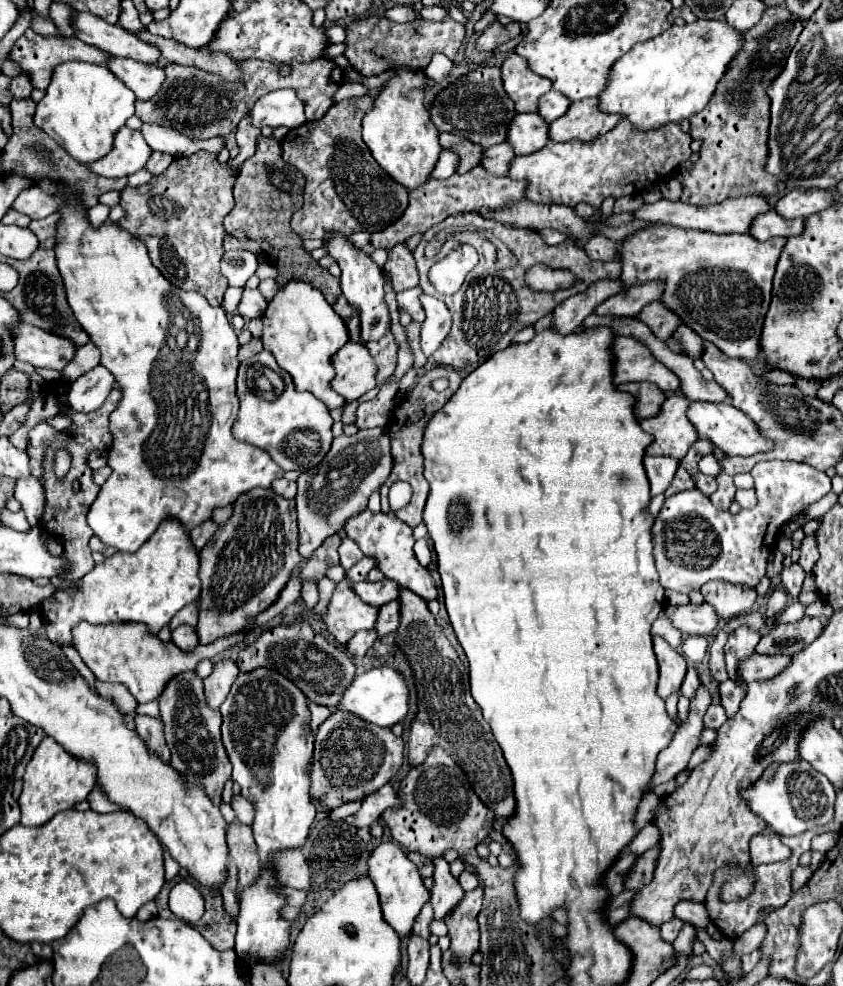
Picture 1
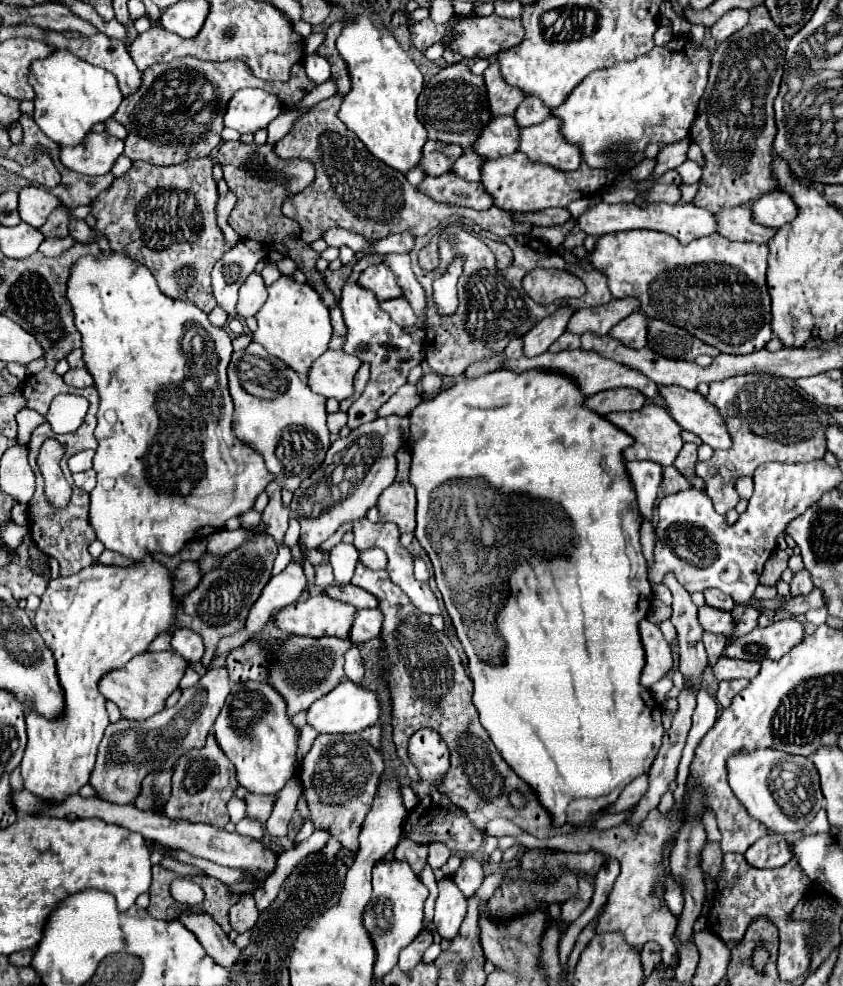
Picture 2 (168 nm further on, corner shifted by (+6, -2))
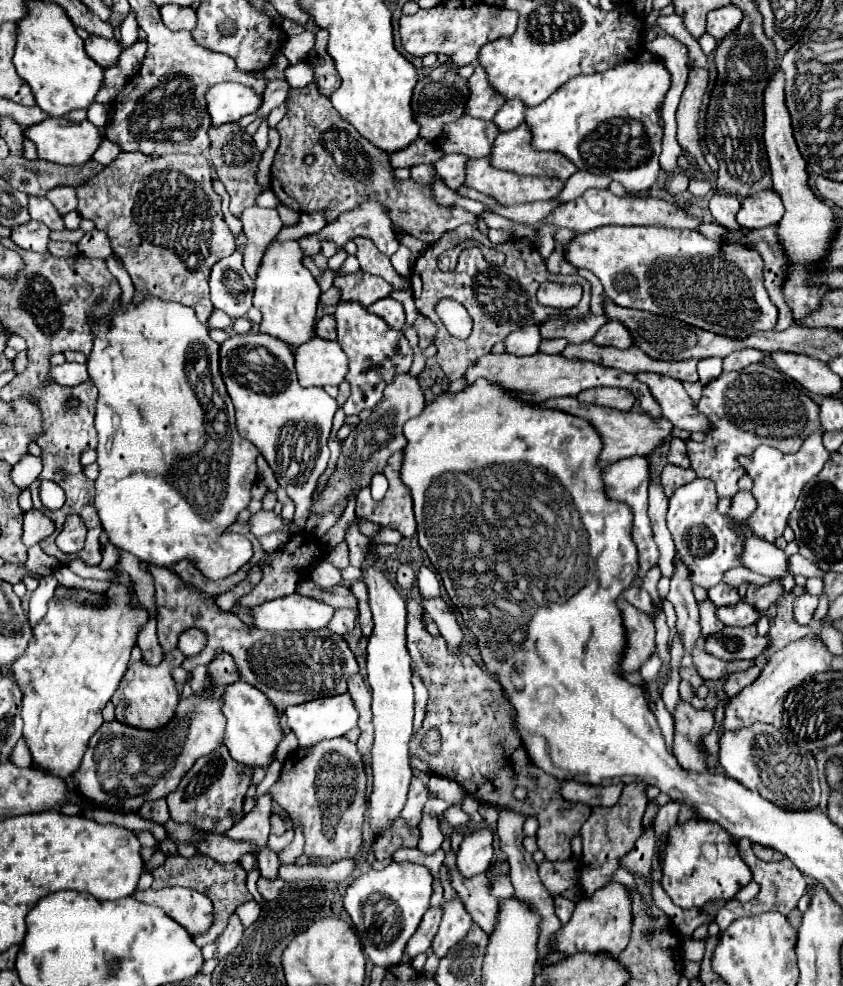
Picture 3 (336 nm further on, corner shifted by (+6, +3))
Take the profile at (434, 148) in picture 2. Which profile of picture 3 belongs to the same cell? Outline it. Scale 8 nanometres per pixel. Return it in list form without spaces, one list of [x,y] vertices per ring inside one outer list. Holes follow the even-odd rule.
[[[418,138],[406,148],[402,148],[400,152],[392,152],[388,156],[390,156],[392,168],[410,168],[416,164],[434,164],[440,158],[440,152],[432,148],[432,142]]]

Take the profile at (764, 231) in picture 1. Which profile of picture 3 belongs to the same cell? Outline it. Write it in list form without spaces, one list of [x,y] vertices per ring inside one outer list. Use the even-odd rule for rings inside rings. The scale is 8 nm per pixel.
[[[714,194],[712,200],[710,200],[710,212],[712,212],[714,220],[720,222],[730,232],[742,230],[736,224],[736,212],[738,212],[738,208],[740,208],[740,202],[732,194],[728,194],[728,196],[726,194]]]

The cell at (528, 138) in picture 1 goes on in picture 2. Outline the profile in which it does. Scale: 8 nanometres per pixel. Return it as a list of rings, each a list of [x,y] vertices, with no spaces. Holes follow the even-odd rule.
[[[512,115],[492,117],[492,125],[488,125],[484,133],[480,133],[480,141],[476,141],[472,149],[486,159],[498,159],[516,153],[518,141],[520,141],[520,127]]]

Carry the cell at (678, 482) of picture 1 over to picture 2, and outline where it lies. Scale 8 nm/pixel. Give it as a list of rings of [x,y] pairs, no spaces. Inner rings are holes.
[[[672,465],[664,469],[664,481],[662,481],[662,491],[664,495],[670,495],[670,493],[678,493],[678,491],[684,491],[690,487],[690,481],[678,471],[674,469]]]

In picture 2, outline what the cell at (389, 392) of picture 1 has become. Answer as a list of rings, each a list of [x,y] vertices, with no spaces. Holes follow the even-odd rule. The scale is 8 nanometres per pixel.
[[[348,281],[342,287],[342,297],[340,297],[340,309],[346,321],[346,343],[344,343],[344,353],[356,355],[360,361],[370,363],[370,381],[360,395],[348,409],[348,427],[356,429],[364,423],[370,423],[378,419],[378,409],[406,383],[406,377],[412,367],[416,367],[424,359],[424,347],[420,343],[414,343],[410,335],[392,321],[388,313],[384,313],[378,305],[376,295],[362,287],[360,283]]]

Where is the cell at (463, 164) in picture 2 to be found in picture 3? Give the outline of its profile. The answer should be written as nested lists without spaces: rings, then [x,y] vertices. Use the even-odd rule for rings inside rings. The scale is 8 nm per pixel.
[[[448,154],[448,156],[442,156],[440,160],[436,160],[436,174],[440,176],[440,180],[456,190],[458,186],[464,184],[464,160],[468,160],[466,156],[460,156],[460,154]]]

